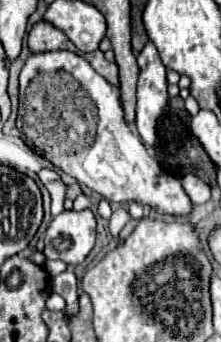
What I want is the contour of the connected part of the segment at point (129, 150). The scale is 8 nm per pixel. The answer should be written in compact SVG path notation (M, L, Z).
M71 50L33 52L27 58L21 70L17 128L23 134L23 142L33 152L41 154L57 170L73 176L79 184L99 192L109 202L139 202L143 206L151 206L159 214L173 216L189 216L193 210L193 202L185 194L181 180L157 164L157 158L141 144L137 130L123 120L117 86L109 84L83 56Z

